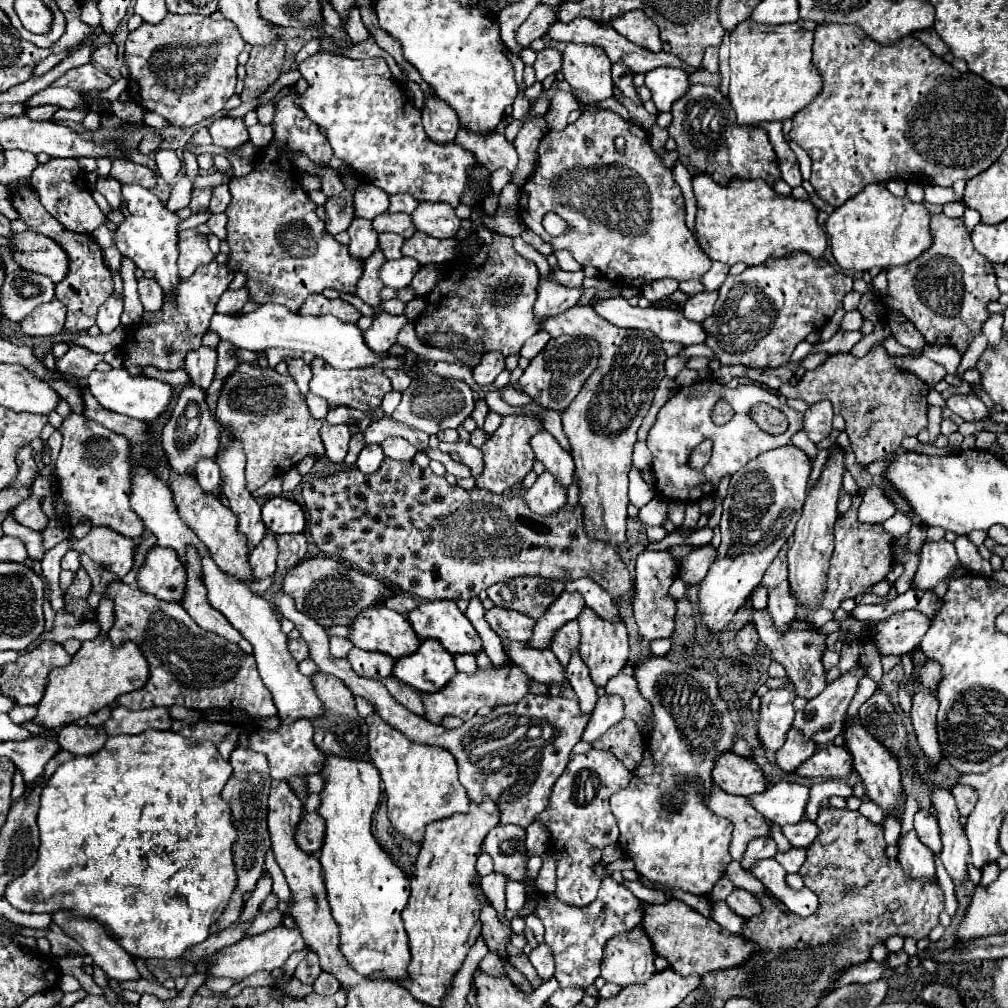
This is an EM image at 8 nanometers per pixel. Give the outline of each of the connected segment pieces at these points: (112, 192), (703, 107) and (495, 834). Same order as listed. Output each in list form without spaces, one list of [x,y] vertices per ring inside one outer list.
[[[97,177],[97,191],[111,203],[113,209],[119,207],[119,197],[121,197],[121,183],[113,177]]]
[[[691,85],[687,93],[675,101],[671,109],[673,121],[667,127],[671,139],[677,143],[679,161],[693,171],[713,177],[719,185],[729,185],[733,177],[741,179],[763,179],[773,185],[779,179],[777,155],[769,143],[765,129],[739,125],[735,121],[735,111],[729,105],[729,99],[717,87],[711,85]]]
[[[497,825],[485,837],[483,849],[493,857],[497,873],[505,875],[507,879],[515,879],[525,885],[531,885],[531,881],[527,881],[525,877],[527,857],[525,857],[525,829],[523,827]]]

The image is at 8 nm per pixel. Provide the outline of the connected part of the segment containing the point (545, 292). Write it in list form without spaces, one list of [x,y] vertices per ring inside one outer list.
[[[551,273],[549,277],[539,277],[537,285],[537,301],[535,301],[535,319],[541,323],[545,315],[557,315],[573,307],[579,297],[581,289],[567,289],[563,287],[555,275]]]

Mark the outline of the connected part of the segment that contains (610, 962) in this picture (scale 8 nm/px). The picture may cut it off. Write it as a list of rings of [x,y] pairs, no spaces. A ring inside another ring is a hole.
[[[637,927],[607,941],[601,961],[601,977],[605,981],[627,987],[655,975],[655,951],[643,931],[645,929]]]

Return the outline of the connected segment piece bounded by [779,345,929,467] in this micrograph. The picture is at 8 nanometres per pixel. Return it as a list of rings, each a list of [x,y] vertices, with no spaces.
[[[875,345],[861,359],[855,359],[851,353],[831,355],[821,367],[807,371],[795,387],[787,383],[779,391],[787,399],[801,399],[807,405],[819,403],[821,399],[831,401],[833,411],[847,421],[851,449],[861,467],[885,459],[889,451],[891,455],[899,453],[905,437],[917,435],[927,427],[929,387],[917,375],[891,365],[889,353],[883,345]]]

